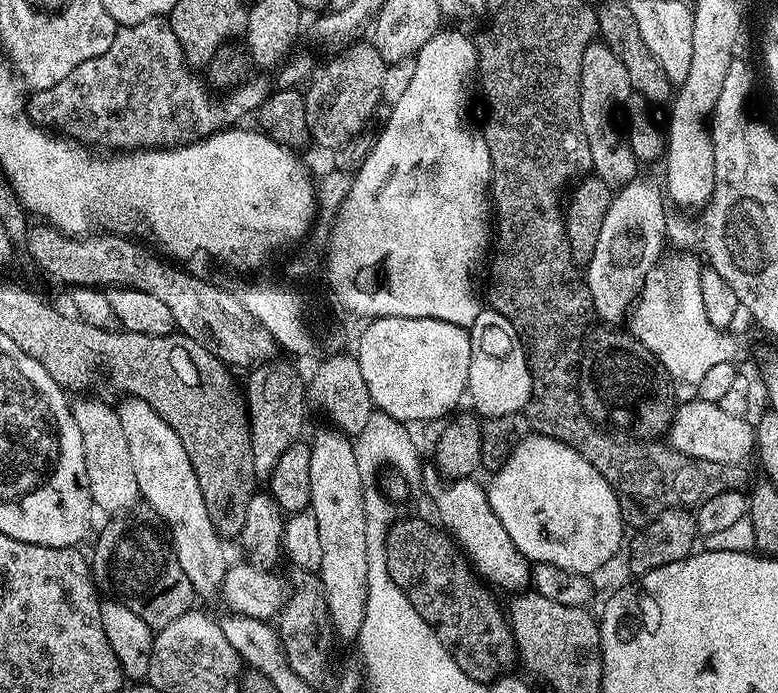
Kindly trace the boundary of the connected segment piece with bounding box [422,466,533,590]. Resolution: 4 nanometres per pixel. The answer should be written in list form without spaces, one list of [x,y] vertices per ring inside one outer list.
[[[435,466],[425,467],[422,472],[422,483],[424,482],[429,498],[436,503],[436,512],[441,520],[439,523],[455,538],[479,575],[486,576],[502,588],[527,589],[532,578],[533,565],[528,557],[516,549],[511,532],[506,530],[506,526],[502,526],[502,522],[498,522],[498,514],[490,506],[485,485],[475,484],[474,481],[472,478],[447,480]]]

